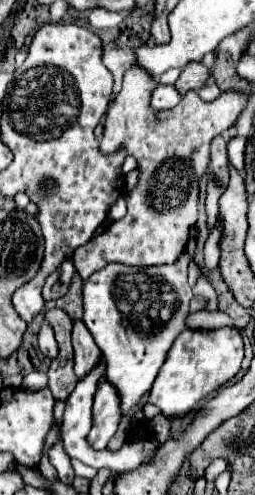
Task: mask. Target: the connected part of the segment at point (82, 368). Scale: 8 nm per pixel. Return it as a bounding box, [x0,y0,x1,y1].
[72,322,102,378]

